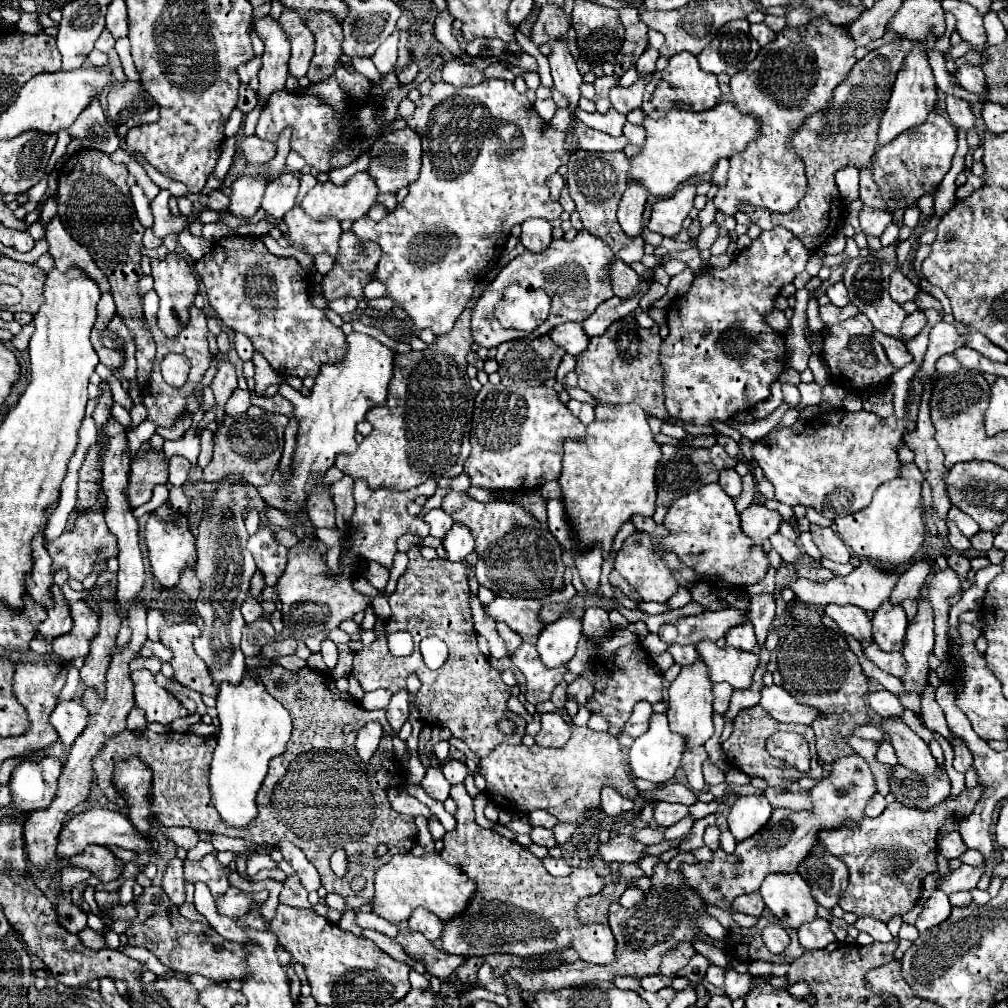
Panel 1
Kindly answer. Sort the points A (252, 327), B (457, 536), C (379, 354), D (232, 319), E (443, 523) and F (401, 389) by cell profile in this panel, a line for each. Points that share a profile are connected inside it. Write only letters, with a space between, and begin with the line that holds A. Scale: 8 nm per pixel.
A D
B
C
E
F

